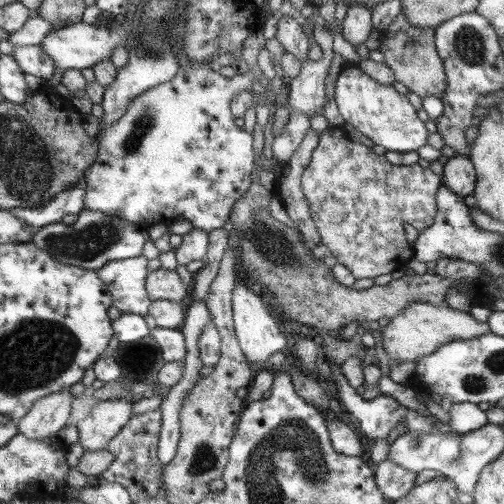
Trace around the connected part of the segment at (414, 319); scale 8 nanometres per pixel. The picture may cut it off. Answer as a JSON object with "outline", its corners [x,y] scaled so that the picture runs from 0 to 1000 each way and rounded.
{"outline":[[[821,599],[808,607],[790,627],[774,633],[774,641],[758,659],[758,687],[776,718],[827,718],[831,710],[861,702],[879,683],[944,671],[972,661],[968,639],[946,639],[931,619],[893,611],[889,603],[857,607],[855,603]]]}

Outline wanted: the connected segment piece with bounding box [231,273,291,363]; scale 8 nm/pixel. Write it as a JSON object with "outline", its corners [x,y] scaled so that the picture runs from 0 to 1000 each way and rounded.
{"outline":[[[478,542],[470,544],[466,571],[460,573],[460,607],[464,609],[466,661],[472,665],[474,685],[482,692],[492,718],[520,720],[532,714],[544,698],[560,696],[567,683],[577,683],[577,675],[567,675],[556,659],[558,651],[548,647],[544,631],[532,623],[528,607],[520,603],[520,591],[504,583],[504,575],[476,556]]]}

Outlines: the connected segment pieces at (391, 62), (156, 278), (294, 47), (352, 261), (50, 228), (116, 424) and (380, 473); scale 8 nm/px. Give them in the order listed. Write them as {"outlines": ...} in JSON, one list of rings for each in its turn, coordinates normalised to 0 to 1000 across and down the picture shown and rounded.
{"outlines":[[[[794,26],[764,60],[754,101],[762,109],[762,125],[784,149],[786,167],[802,181],[821,183],[833,194],[865,190],[877,194],[887,183],[887,153],[877,119],[863,91],[863,58],[833,58],[810,44],[808,32]]],[[[319,530],[290,546],[288,573],[302,597],[363,599],[373,593],[377,573],[365,571],[347,536]]],[[[563,30],[563,34],[552,42],[546,75],[550,75],[552,83],[560,87],[560,93],[563,93],[569,103],[583,107],[591,121],[603,123],[611,119],[615,79],[611,79],[611,71],[599,63],[595,48],[591,48],[583,36]]],[[[655,250],[633,266],[633,286],[619,304],[619,325],[603,339],[599,369],[643,484],[669,520],[688,528],[704,556],[714,556],[808,528],[821,510],[821,490],[806,476],[798,444],[810,440],[833,462],[845,456],[863,438],[871,417],[867,385],[881,367],[873,349],[849,331],[829,323],[790,329],[762,308],[742,306],[738,294],[694,282],[675,252]]],[[[163,415],[155,435],[141,446],[123,440],[85,448],[65,472],[65,482],[93,496],[121,522],[190,538],[212,520],[282,508],[282,492],[294,480],[296,464],[270,440],[258,440],[236,427],[212,427],[206,419]]],[[[224,790],[196,796],[153,837],[157,879],[169,893],[190,897],[212,889],[216,873],[258,833],[264,792]]],[[[772,909],[746,921],[746,956],[754,972],[778,996],[808,982],[823,968],[821,952],[825,944],[823,937],[802,933]]]]}

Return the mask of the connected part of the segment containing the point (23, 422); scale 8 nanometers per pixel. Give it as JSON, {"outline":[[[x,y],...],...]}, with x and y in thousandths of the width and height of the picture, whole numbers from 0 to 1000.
{"outline":[[[121,774],[87,788],[54,819],[34,833],[34,847],[56,873],[83,873],[107,865],[123,853],[137,833],[143,786],[137,776]]]}

